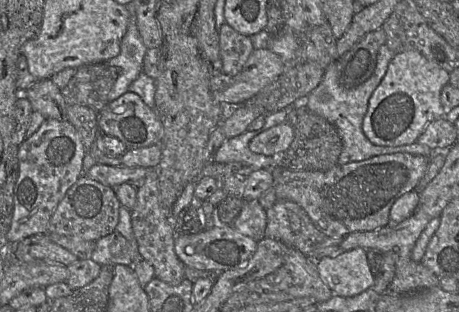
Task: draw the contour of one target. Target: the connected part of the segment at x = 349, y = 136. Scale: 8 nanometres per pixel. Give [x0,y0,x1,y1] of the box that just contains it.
[301,44,435,166]

